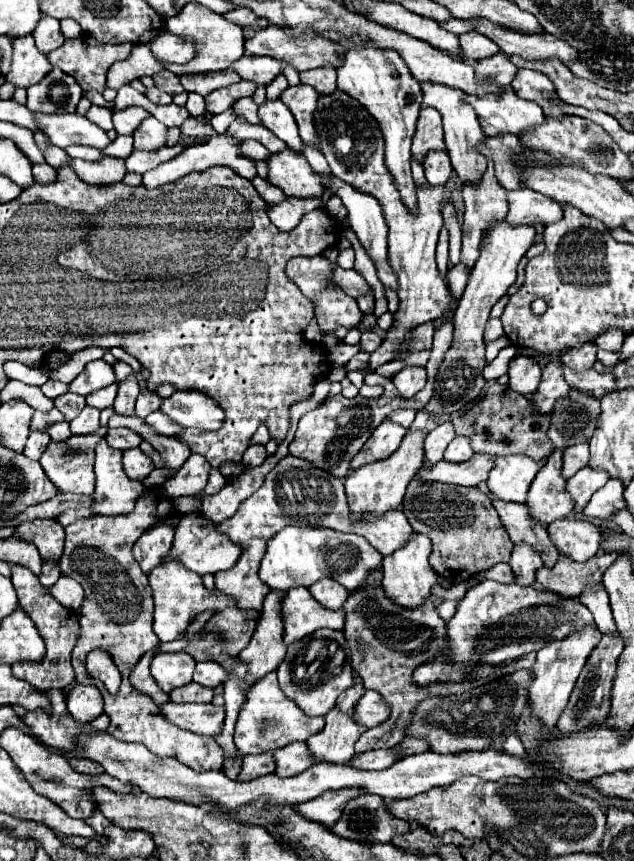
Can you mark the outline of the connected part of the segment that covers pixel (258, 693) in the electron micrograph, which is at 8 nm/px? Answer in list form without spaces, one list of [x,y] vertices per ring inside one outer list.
[[[270,672],[264,678],[256,680],[246,690],[244,700],[246,702],[242,704],[242,708],[238,712],[236,730],[234,730],[234,744],[242,756],[264,754],[264,752],[284,748],[286,744],[292,744],[298,740],[308,740],[312,734],[320,732],[324,728],[324,718],[306,716],[290,698],[286,698],[282,694],[278,680],[276,680],[276,672]]]

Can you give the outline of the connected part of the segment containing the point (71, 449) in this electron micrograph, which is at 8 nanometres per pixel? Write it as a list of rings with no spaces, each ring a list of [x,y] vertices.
[[[98,434],[72,436],[66,442],[50,442],[42,454],[42,468],[60,492],[92,494],[94,490],[94,450]]]

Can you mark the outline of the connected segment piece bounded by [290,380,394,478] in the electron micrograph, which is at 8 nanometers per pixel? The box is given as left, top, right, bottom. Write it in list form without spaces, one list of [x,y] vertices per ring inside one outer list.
[[[386,380],[384,394],[380,398],[362,398],[356,396],[352,400],[344,396],[332,396],[316,410],[302,416],[296,436],[290,444],[290,454],[298,456],[310,464],[314,464],[320,470],[326,470],[328,474],[336,478],[344,478],[350,468],[350,460],[358,454],[358,450],[366,444],[374,428],[392,412],[392,396],[394,384],[392,380]]]

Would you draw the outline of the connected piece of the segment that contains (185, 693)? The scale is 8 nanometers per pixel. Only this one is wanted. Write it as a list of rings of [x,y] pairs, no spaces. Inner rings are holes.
[[[190,682],[186,686],[172,690],[170,700],[174,704],[208,704],[208,702],[212,702],[212,696],[214,696],[214,690],[202,688],[200,684]]]

